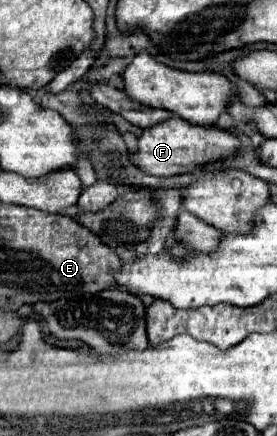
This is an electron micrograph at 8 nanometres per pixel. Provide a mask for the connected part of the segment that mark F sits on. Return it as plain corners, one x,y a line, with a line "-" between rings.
173,116
165,122
159,122
157,126
143,128
141,136
137,138
137,150
135,152
127,150
127,158
145,174
173,176
173,174
191,172
199,164
207,164
217,158
231,156
237,152
237,148
239,148
239,140
231,132
215,126
209,126
209,128
197,126
179,116

